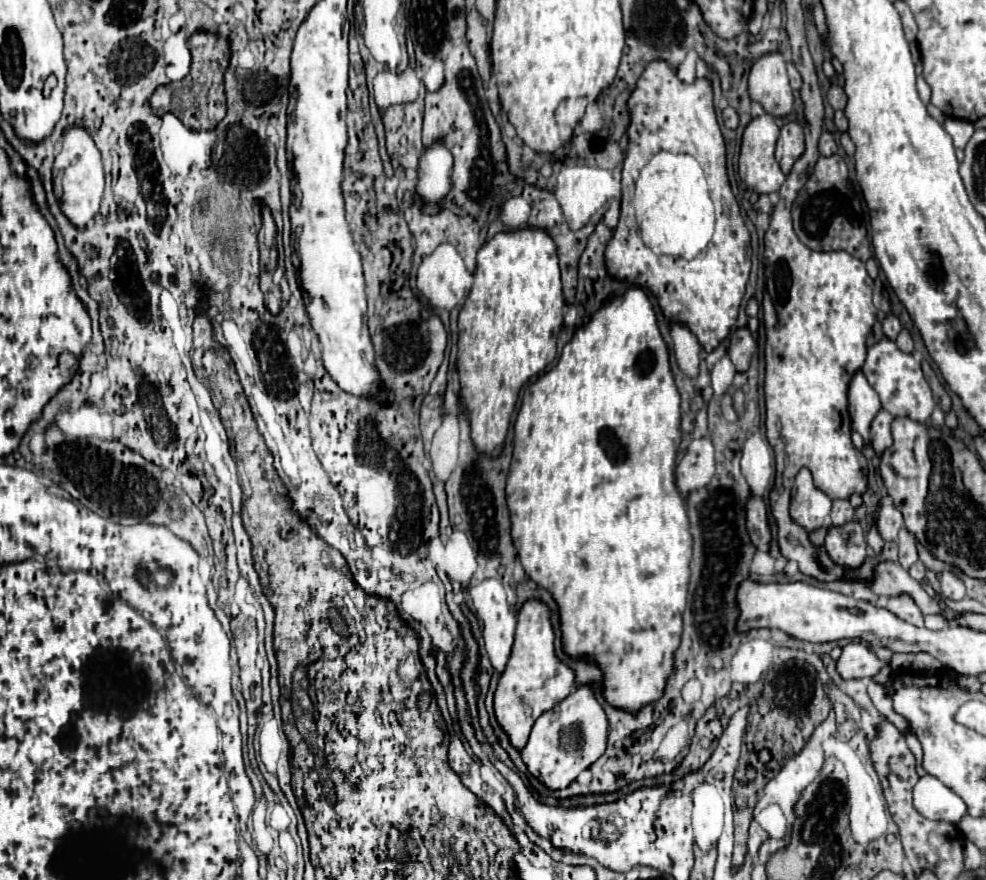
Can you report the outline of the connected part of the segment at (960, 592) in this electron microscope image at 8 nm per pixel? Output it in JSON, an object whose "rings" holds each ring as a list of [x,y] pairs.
{"rings":[[[948,569],[948,571],[944,571],[944,573],[940,575],[940,583],[942,583],[942,593],[944,593],[948,599],[960,601],[960,599],[966,597],[966,587],[964,587],[962,579],[960,579],[952,569]]]}

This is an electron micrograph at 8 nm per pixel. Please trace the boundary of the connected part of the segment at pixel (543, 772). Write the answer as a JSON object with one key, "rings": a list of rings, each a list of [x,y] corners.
{"rings":[[[584,683],[536,719],[530,739],[522,749],[522,759],[528,765],[528,771],[546,787],[564,789],[580,775],[580,771],[588,769],[598,757],[602,757],[608,745],[608,733],[608,717],[598,703],[592,685]]]}

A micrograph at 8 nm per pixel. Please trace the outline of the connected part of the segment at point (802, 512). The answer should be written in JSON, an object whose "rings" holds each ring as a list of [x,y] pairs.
{"rings":[[[804,467],[796,475],[796,483],[792,489],[790,501],[790,515],[792,519],[802,525],[806,531],[822,527],[830,513],[832,499],[814,485],[812,473]]]}

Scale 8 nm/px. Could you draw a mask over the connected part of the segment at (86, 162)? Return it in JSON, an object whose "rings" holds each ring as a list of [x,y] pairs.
{"rings":[[[72,127],[64,133],[62,151],[56,155],[52,173],[54,173],[54,179],[60,179],[62,183],[62,195],[60,195],[62,213],[76,229],[86,229],[86,225],[90,225],[98,215],[102,193],[104,193],[102,157],[86,129]]]}

